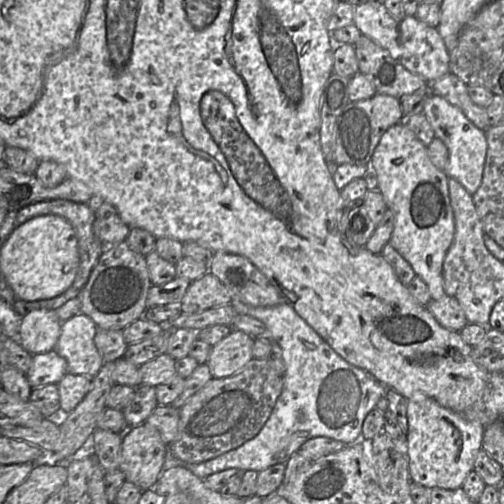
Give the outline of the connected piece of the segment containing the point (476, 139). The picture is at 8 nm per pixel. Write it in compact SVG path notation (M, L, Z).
M434 93L427 99L423 113L430 122L435 137L440 138L448 148L449 159L443 171L449 178L460 182L471 195L475 194L482 182L488 149L486 131L475 126L457 106Z

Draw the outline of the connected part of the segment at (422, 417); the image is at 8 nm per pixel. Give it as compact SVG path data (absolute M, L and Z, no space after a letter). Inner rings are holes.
M414 395L408 399L407 418L406 443L411 481L427 489L461 488L469 472L474 469L486 426L441 406L426 395Z

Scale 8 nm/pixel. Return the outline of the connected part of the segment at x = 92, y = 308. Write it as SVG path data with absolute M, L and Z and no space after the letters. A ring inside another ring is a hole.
M126 241L107 246L80 291L81 313L90 317L99 329L123 330L135 320L143 318L148 308L147 295L151 286L143 255L131 250Z

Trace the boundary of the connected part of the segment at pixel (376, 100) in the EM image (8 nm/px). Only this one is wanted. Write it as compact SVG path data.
M376 93L369 99L349 102L336 122L334 164L370 164L382 135L388 128L400 123L403 115L400 100L385 94Z

